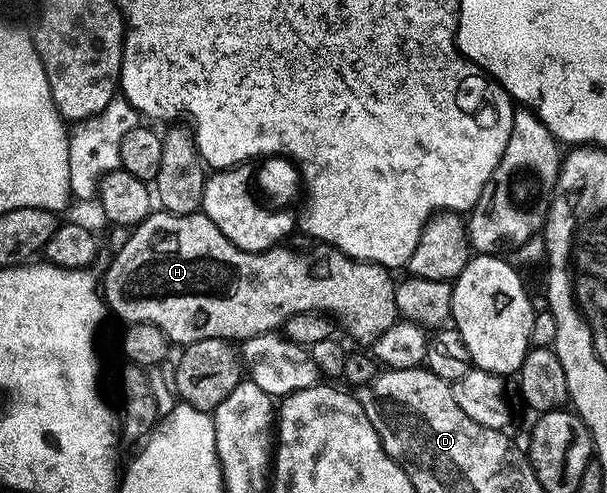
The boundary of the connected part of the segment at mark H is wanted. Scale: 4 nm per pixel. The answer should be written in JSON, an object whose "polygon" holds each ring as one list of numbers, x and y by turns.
{"polygon":[[156,210,149,214,148,217,146,217,146,219,144,219,141,224,135,225,135,227,133,227,131,231,127,233,127,236,128,241,126,241,125,244,117,250,116,257,114,257,113,260,109,262,108,269,106,269,104,272,104,280,102,276,102,295,104,297,104,303,106,305,107,311,111,313,111,315,113,312,113,314,116,315,118,319,124,320,123,323,125,325,153,324,154,326,158,326,165,334,168,335,169,341,171,341,173,345,180,344,179,346,187,346,189,344,193,344,194,342,198,342,199,340,205,340,206,338,218,338,219,340,227,340,229,342,243,342,249,340,250,338,254,338,255,336,259,336,261,332,277,331,277,329,279,329,281,326,286,325,288,320,291,319,291,317,294,315,306,312,324,314,330,310,327,308,336,308,337,314,340,315,340,318,338,317,339,323,341,324,342,322,345,324,346,327,348,327,348,332,351,335,351,339,356,342,361,336,374,336,376,339,379,339,379,336,376,335,376,332,378,332,380,335,386,334,386,330,390,330,390,326,394,326,398,319,398,313,396,310,397,281,395,279,392,280,393,273,387,268,383,268,381,264,366,264,363,260,351,260,349,256,347,256,346,254,342,254,340,251,337,250,337,248,325,247,323,249,324,253,322,253,321,256,299,256,298,253,291,252,291,250,288,249,288,246,277,246,275,248,268,248,265,252,247,252,246,250,242,250,238,246,234,246,234,242,230,242,230,238,226,238,222,234,222,230,218,230,218,226,214,226,214,222,210,222,210,218,204,215,203,211,191,212,188,216,175,216,174,214,170,214,169,212,163,210]]}

